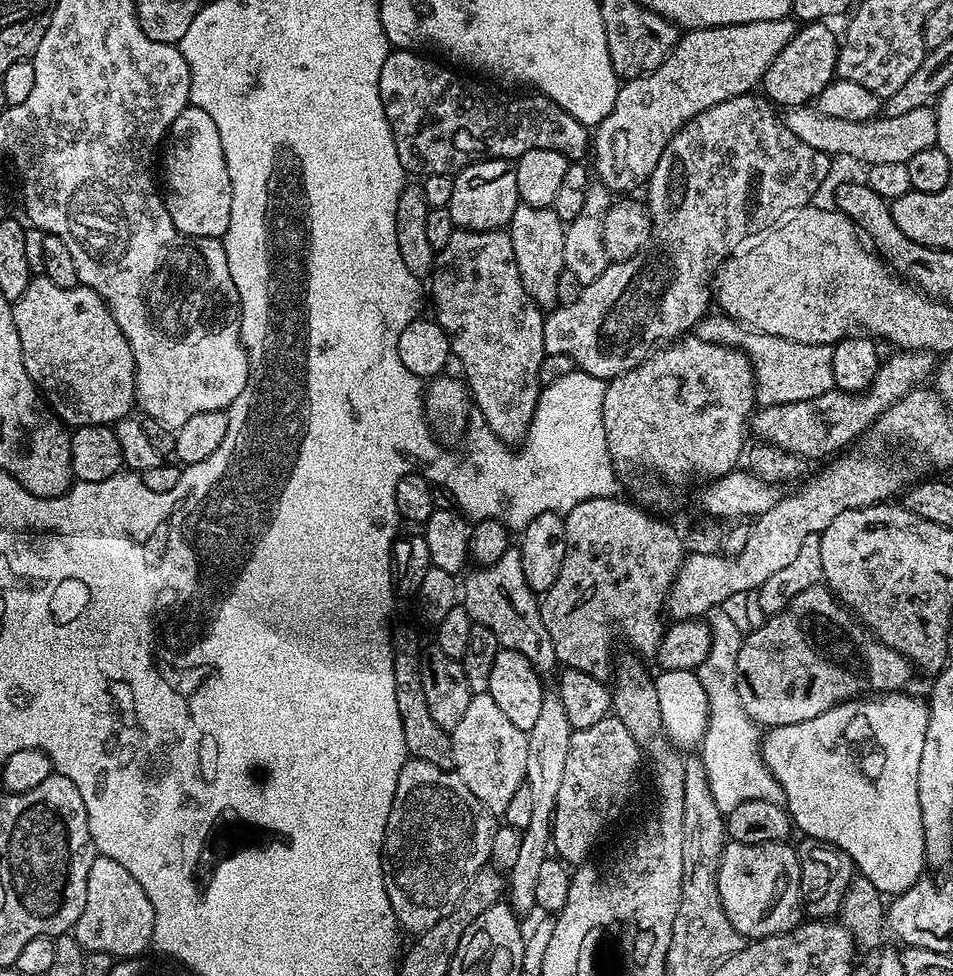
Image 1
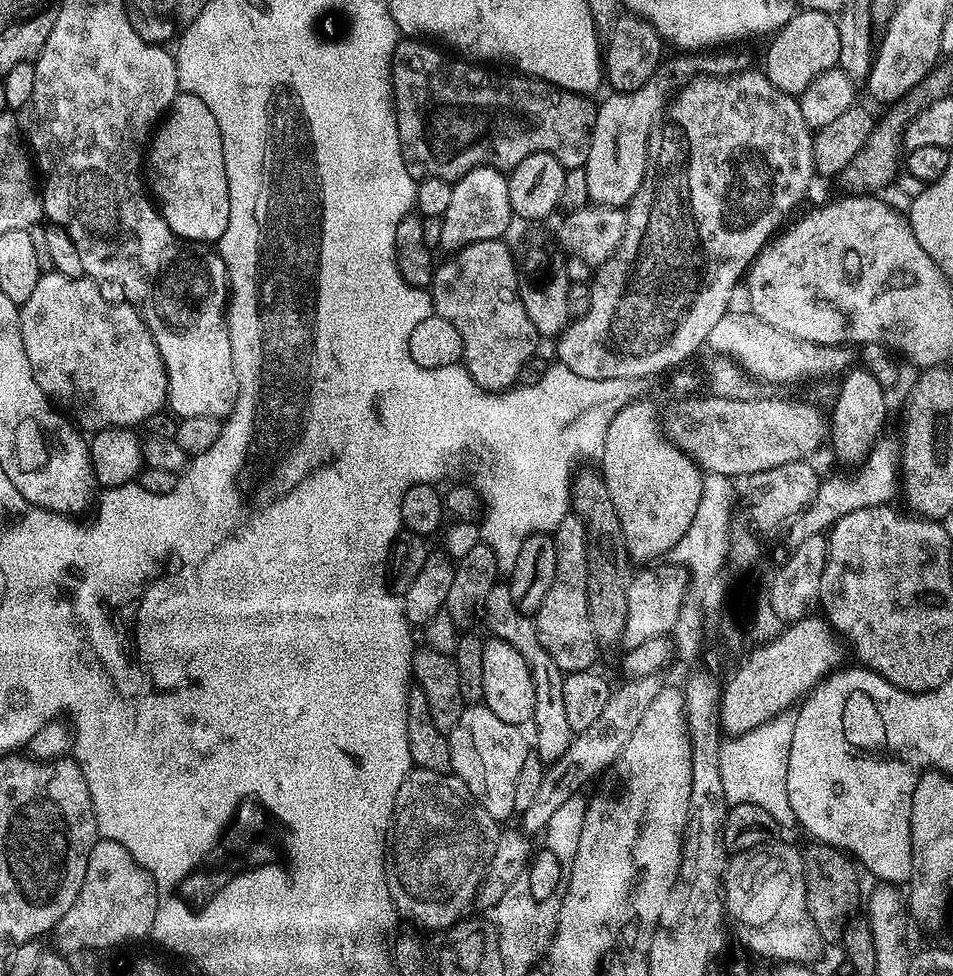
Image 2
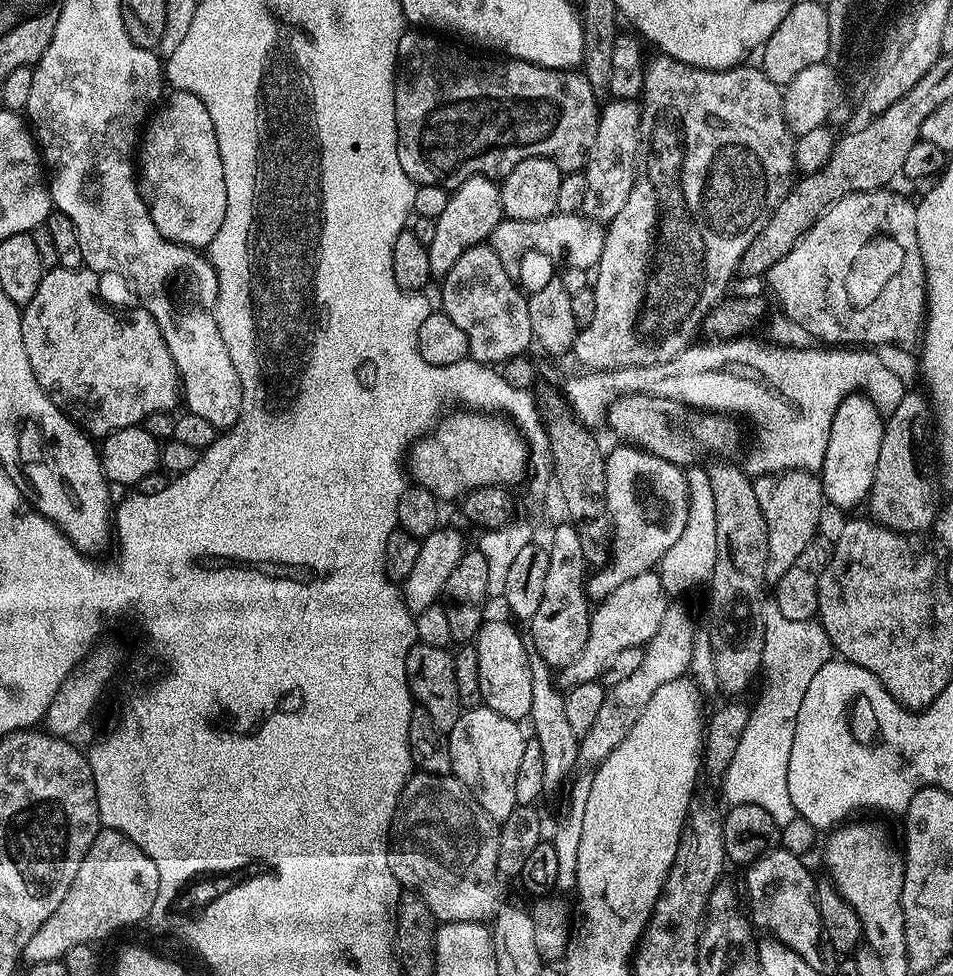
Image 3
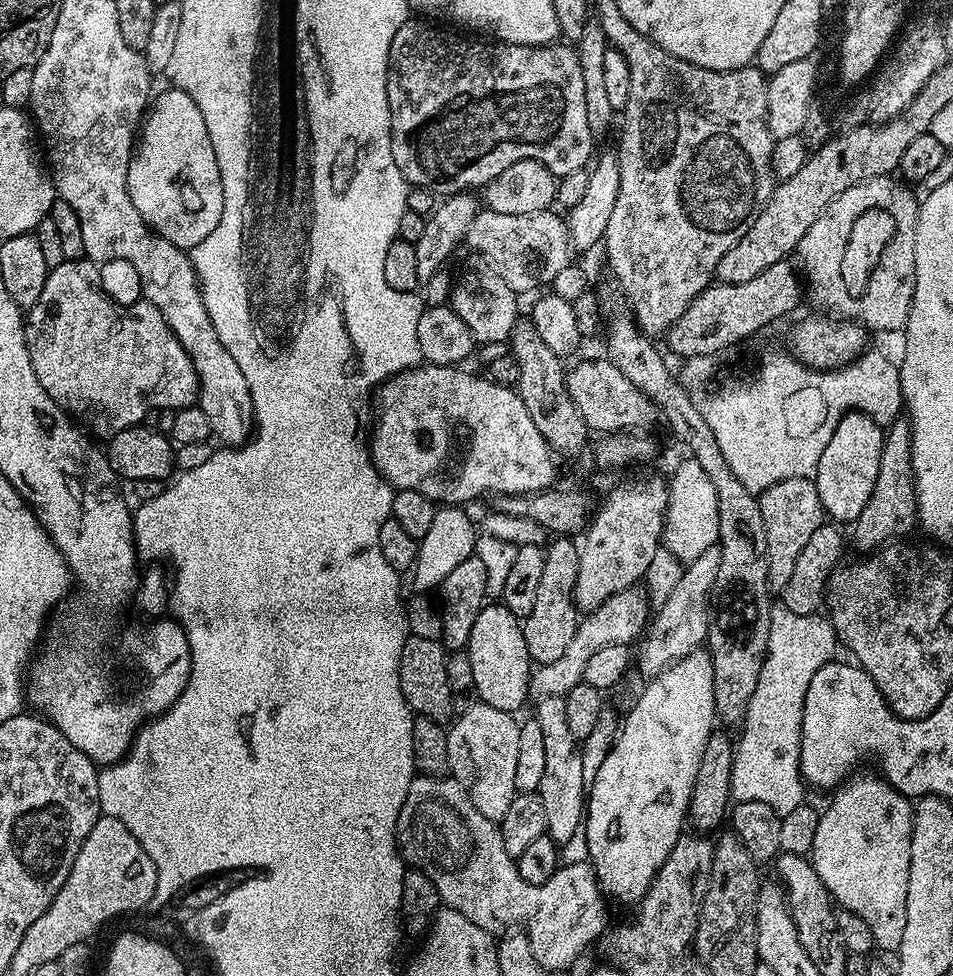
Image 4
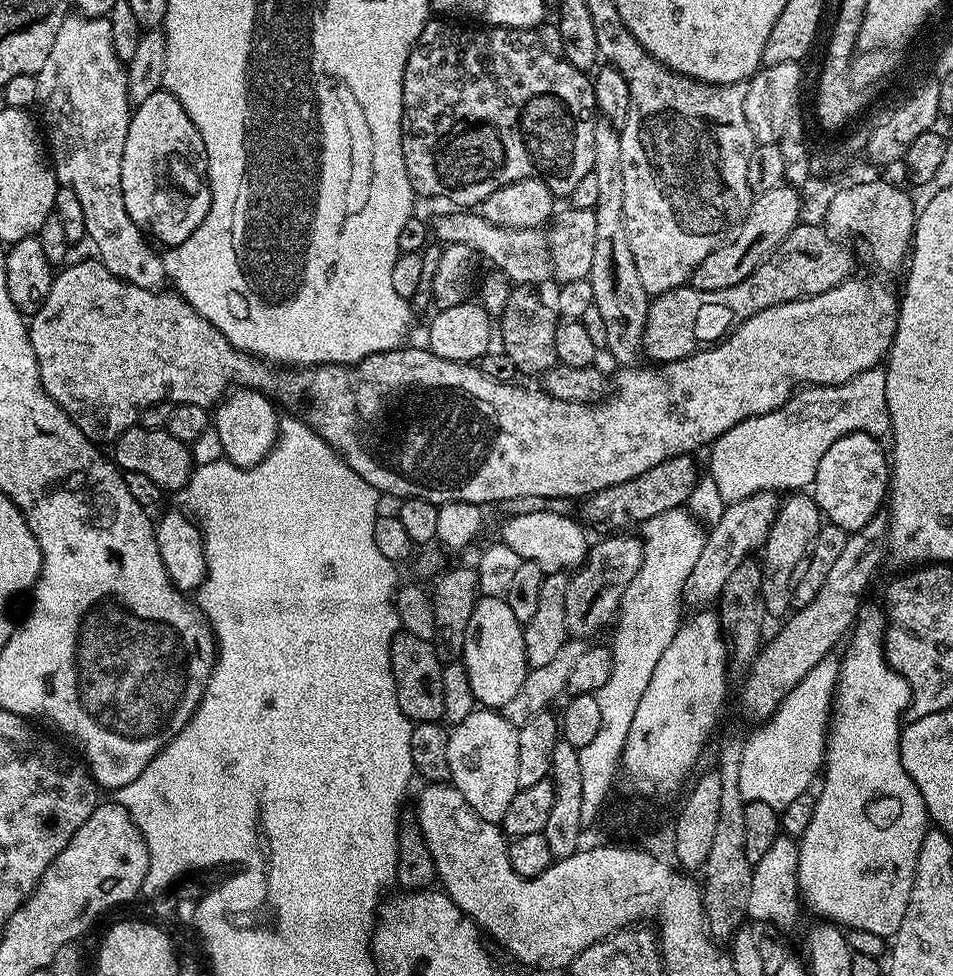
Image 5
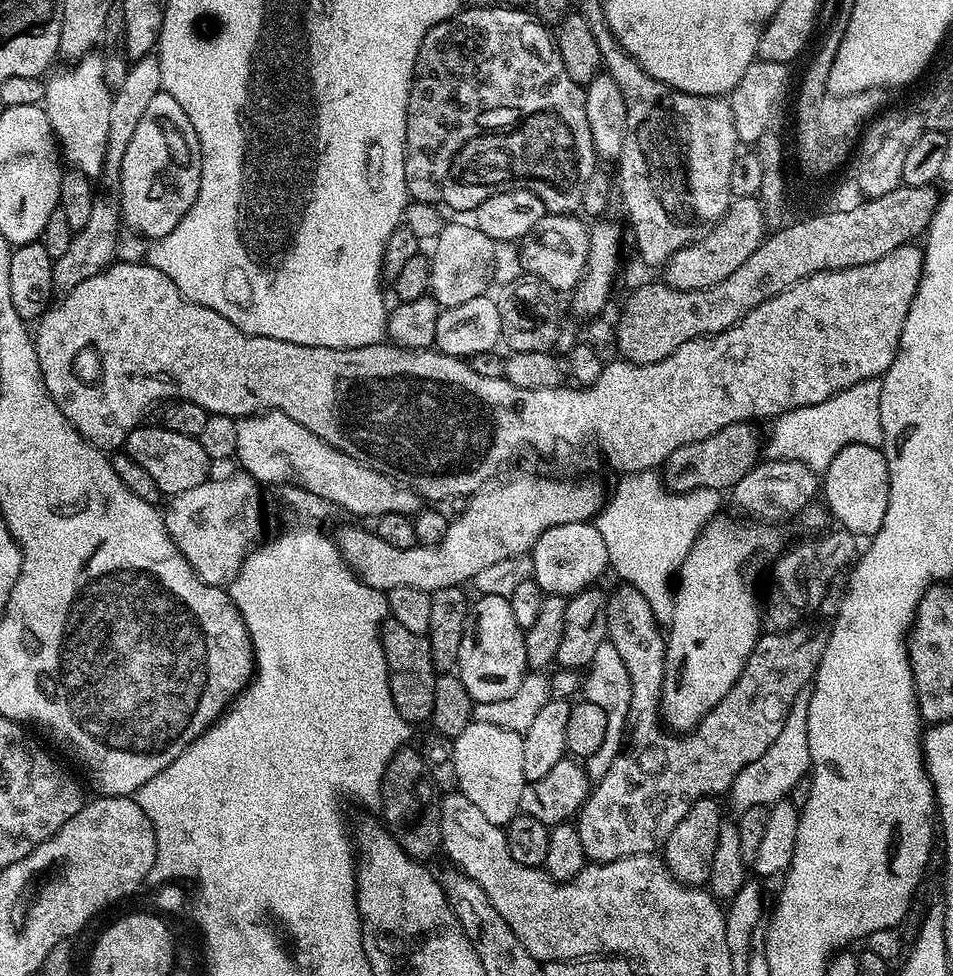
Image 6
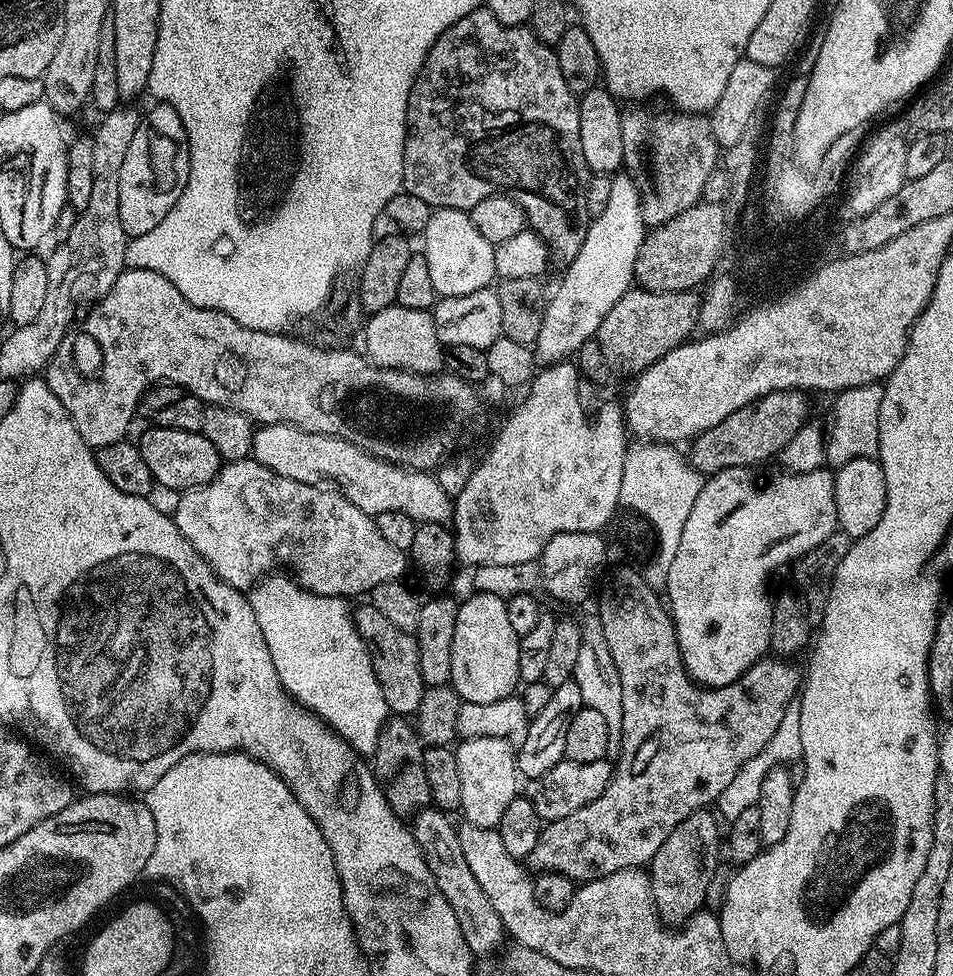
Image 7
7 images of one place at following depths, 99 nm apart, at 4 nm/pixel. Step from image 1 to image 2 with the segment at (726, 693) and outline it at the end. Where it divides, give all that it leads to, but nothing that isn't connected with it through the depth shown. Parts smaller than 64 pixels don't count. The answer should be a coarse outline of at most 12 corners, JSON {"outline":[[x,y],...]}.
{"outline":[[795,715],[725,739],[729,805],[797,827],[786,790]]}

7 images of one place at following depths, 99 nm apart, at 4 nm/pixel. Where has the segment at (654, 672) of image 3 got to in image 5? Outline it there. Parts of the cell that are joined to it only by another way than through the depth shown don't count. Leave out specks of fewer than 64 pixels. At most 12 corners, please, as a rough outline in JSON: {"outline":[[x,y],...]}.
{"outline":[[759,492],[725,505],[682,600],[702,610],[763,547],[781,503]]}

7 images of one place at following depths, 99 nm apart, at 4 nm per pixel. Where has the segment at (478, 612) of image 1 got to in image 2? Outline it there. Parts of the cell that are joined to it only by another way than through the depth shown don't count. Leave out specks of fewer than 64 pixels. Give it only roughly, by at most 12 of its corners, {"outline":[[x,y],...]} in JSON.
{"outline":[[507,583],[482,608],[489,633],[510,642],[534,678],[535,755],[562,758],[574,737],[566,674],[538,642],[535,619]]}

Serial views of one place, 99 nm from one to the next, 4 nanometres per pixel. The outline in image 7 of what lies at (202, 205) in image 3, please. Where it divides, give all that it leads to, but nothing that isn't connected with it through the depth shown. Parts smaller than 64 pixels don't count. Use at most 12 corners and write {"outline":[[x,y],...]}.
{"outline":[[156,102],[122,162],[130,238],[170,214],[190,178],[182,118]]}

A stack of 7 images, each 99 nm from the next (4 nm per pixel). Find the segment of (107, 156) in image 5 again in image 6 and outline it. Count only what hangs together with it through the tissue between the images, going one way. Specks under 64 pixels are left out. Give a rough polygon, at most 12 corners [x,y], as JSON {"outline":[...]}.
{"outline":[[85,54],[44,85],[69,169],[103,173],[113,89]]}

